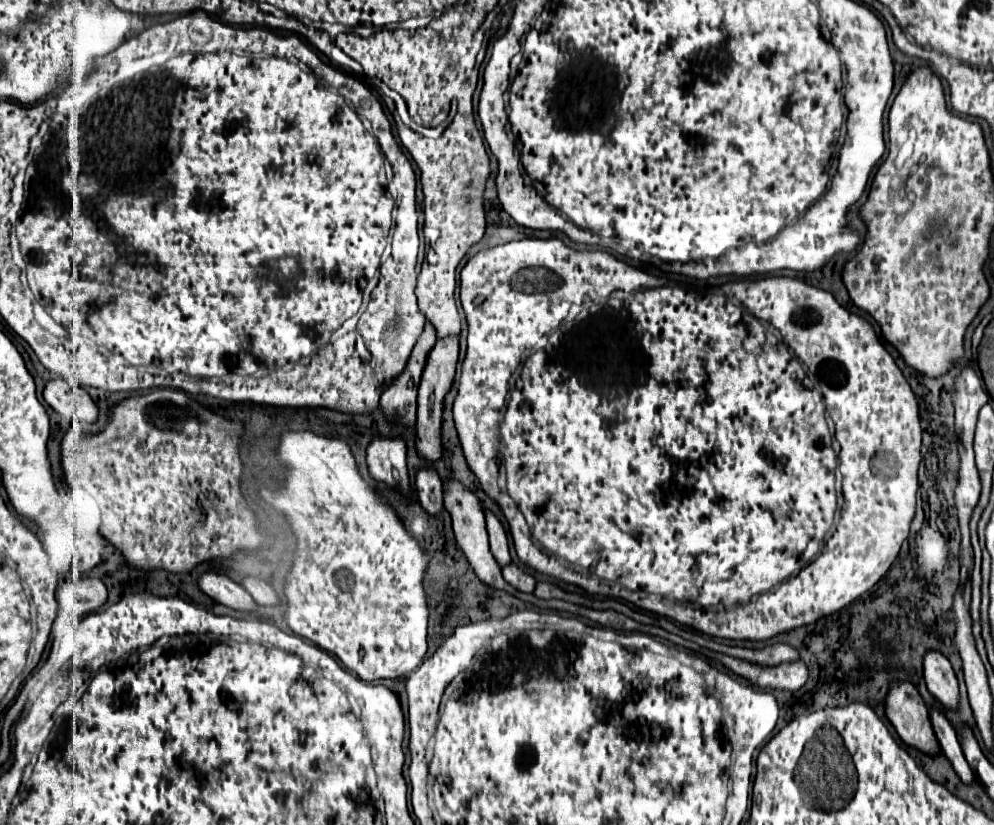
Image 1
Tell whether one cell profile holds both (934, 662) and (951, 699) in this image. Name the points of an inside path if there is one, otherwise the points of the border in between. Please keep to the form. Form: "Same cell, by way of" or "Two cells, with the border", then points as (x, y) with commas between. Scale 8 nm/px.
Same cell, by way of (934, 676)

